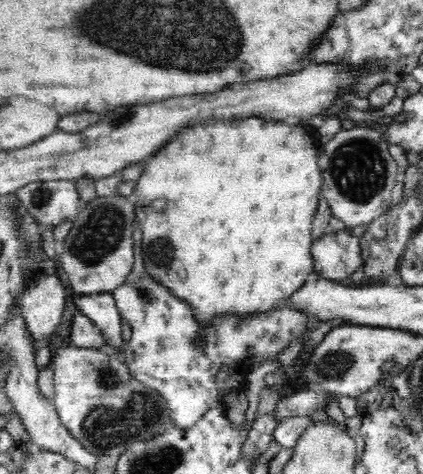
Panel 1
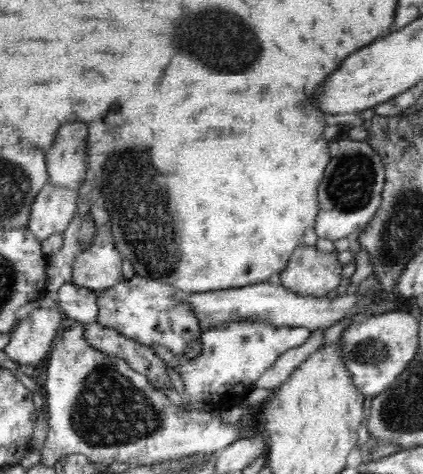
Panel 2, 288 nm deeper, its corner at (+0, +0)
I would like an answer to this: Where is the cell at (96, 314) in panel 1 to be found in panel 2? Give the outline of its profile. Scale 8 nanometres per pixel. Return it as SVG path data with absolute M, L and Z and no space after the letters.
M64 284L58 292L60 298L60 310L66 318L78 320L82 324L92 324L100 316L100 306L98 306L98 292L74 286L74 284Z

